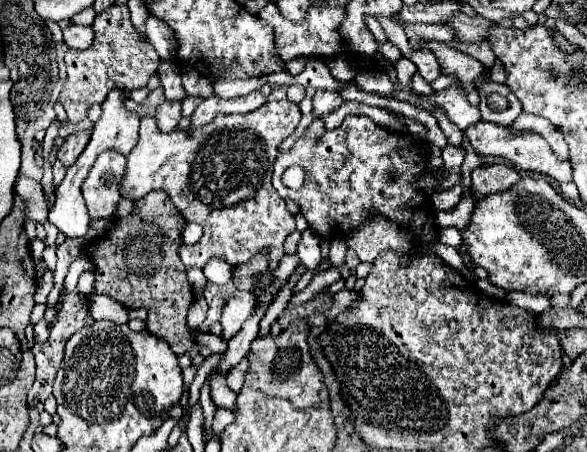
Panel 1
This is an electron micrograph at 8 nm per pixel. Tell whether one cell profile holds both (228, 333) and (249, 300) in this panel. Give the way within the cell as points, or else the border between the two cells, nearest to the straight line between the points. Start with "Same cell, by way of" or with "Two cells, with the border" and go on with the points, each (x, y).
Same cell, by way of (232, 316)

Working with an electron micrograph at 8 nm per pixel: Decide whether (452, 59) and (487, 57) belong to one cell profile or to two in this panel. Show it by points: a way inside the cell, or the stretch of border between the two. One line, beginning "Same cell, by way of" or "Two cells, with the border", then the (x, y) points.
Two cells, with the border (456, 46), (461, 52), (465, 52), (465, 54), (469, 54), (469, 56), (473, 56), (473, 58), (482, 62), (486, 71)

